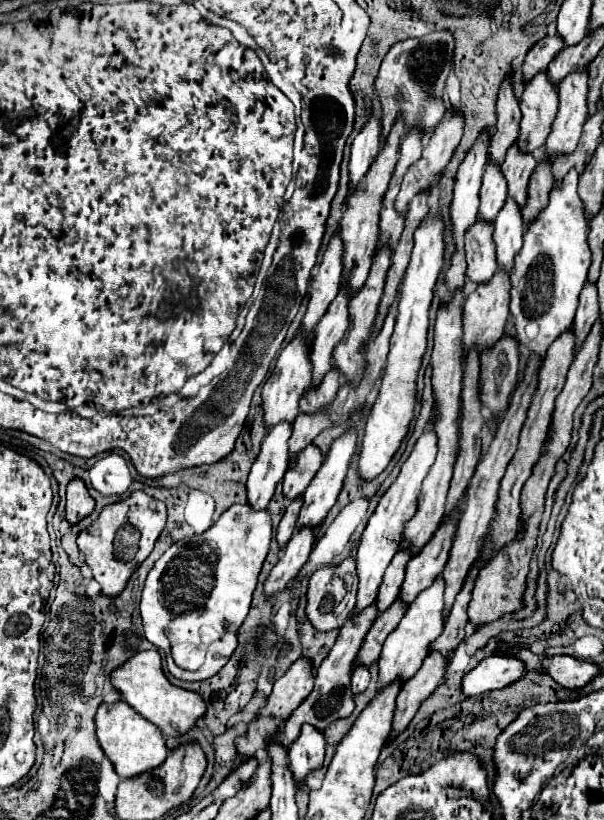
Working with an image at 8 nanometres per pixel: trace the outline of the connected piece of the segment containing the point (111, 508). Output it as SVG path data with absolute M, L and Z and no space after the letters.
M136 490L126 500L104 506L92 526L78 534L78 548L86 556L86 564L92 568L92 576L96 582L100 582L106 596L116 596L124 590L138 562L144 562L152 552L154 542L164 526L166 504L142 490Z

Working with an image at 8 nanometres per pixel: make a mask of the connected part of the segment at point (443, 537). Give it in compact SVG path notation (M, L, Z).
M456 516L456 520L448 520L448 524L444 524L444 520L442 520L440 528L432 536L432 540L420 552L416 552L416 556L412 556L412 560L408 562L406 580L400 588L400 598L404 602L410 604L444 570L458 520L460 520L460 516Z

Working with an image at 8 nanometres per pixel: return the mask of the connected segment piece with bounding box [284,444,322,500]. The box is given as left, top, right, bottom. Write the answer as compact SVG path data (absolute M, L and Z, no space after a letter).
M310 444L310 448L304 448L304 452L300 452L300 456L296 456L296 460L290 464L284 476L284 496L288 500L294 500L300 494L304 494L306 486L312 482L320 466L322 466L322 452L316 444Z

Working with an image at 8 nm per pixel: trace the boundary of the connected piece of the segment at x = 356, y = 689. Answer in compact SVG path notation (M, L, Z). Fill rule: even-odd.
M356 664L356 668L352 670L352 692L354 694L360 694L360 692L364 692L366 690L366 686L368 686L368 682L370 682L370 672L368 672L368 668L360 668L360 664Z

